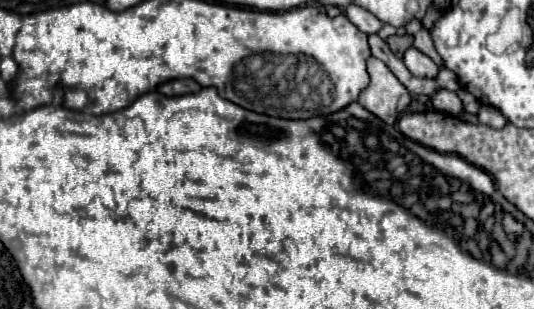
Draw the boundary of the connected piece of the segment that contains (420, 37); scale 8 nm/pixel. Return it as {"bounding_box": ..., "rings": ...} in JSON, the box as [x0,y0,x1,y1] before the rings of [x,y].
{"bounding_box":[406,21,444,67],"rings":[[[412,21],[410,25],[408,25],[408,29],[406,29],[406,33],[408,35],[412,35],[414,37],[414,47],[418,49],[418,51],[422,51],[424,55],[428,55],[436,65],[440,65],[440,67],[444,67],[444,63],[442,63],[442,57],[436,53],[436,49],[434,49],[434,43],[432,43],[432,37],[430,37],[430,33],[422,27],[422,23],[420,21]]]}

